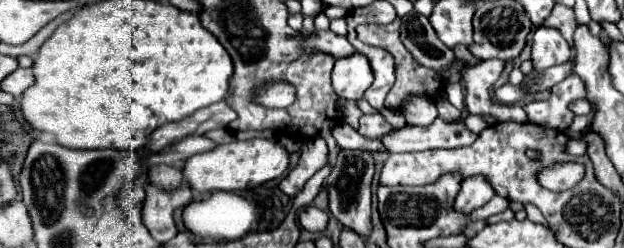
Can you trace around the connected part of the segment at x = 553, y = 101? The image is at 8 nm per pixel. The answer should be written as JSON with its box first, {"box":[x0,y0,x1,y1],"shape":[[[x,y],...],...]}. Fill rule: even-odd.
{"box":[523,73,587,131],"shape":[[[571,73],[569,77],[565,77],[561,83],[557,83],[551,89],[551,95],[547,97],[547,101],[535,99],[523,105],[523,109],[527,113],[529,122],[565,131],[575,117],[569,111],[569,103],[577,99],[585,99],[585,97],[587,97],[585,83],[581,81],[577,73]]]}

